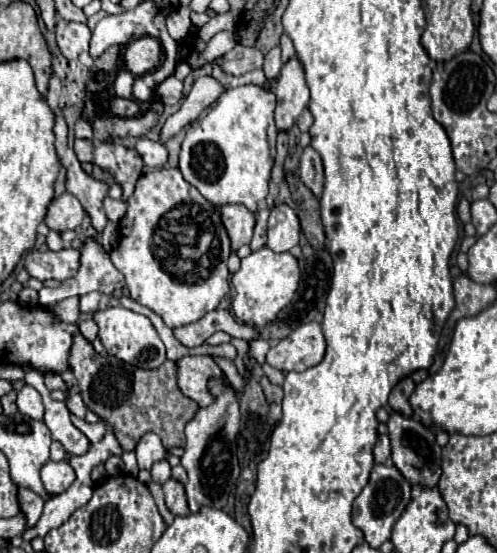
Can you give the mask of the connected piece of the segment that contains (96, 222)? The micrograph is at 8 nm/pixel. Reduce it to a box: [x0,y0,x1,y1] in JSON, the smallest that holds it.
[53,115,109,233]

